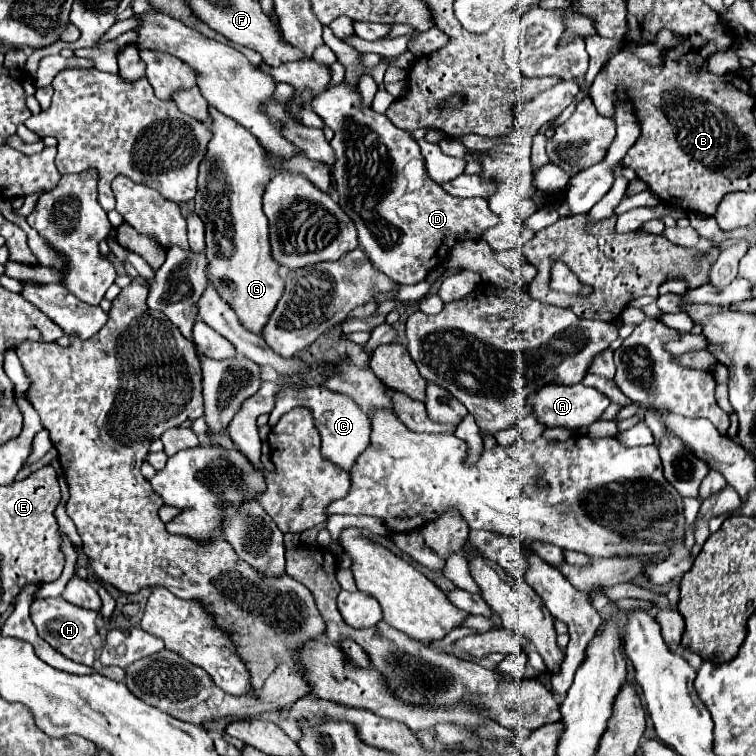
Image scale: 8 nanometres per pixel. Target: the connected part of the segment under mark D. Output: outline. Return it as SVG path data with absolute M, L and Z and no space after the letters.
M344 79L342 83L328 87L312 101L312 109L336 135L336 159L332 177L340 195L338 203L342 211L346 211L346 215L350 215L350 219L354 221L362 251L390 279L404 285L422 281L430 269L446 259L446 251L450 251L456 243L480 239L486 229L500 223L500 217L490 209L486 199L462 199L442 191L442 187L426 175L424 159L420 155L416 139L412 139L408 131L394 127L386 115L378 115L370 107L366 107L362 103L358 83L348 83Z

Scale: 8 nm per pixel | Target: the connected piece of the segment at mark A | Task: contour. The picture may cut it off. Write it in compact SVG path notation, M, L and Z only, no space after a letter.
M548 383L548 385L542 385L534 395L530 395L530 399L526 399L526 405L532 407L532 413L538 417L542 425L546 425L546 429L562 427L562 429L578 431L598 421L606 411L606 407L610 405L610 399L592 387L584 387L582 383L578 385Z

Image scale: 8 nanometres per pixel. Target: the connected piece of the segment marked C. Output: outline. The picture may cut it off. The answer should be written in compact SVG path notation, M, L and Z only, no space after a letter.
M306 387L306 389L284 389L278 399L276 399L276 407L270 413L270 425L274 425L286 411L290 411L292 407L308 407L314 413L314 421L316 427L320 431L322 437L322 455L324 459L328 459L330 463L334 463L336 467L340 467L342 471L350 473L358 455L368 447L370 443L370 421L364 415L364 411L350 399L344 397L340 393L332 393L326 387Z

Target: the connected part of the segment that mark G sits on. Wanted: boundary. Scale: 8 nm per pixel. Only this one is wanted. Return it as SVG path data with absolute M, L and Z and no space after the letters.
M210 107L214 121L212 141L208 143L206 159L200 165L196 215L206 225L206 259L208 279L218 287L220 297L236 311L246 329L260 333L278 299L284 291L284 281L278 277L278 265L272 259L268 241L268 221L262 211L262 195L270 177L280 171L294 171L308 177L318 189L328 191L330 167L316 163L306 155L278 159L270 155L258 139L234 119Z

